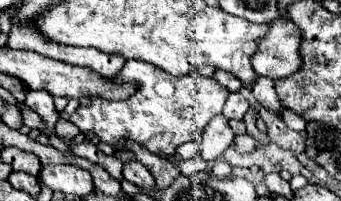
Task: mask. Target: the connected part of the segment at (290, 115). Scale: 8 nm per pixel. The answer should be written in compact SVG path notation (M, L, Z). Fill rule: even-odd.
M282 107L282 111L278 113L278 117L280 117L290 129L294 129L294 131L298 131L298 133L304 133L304 129L306 129L306 121L304 121L298 113L294 113L292 109Z

